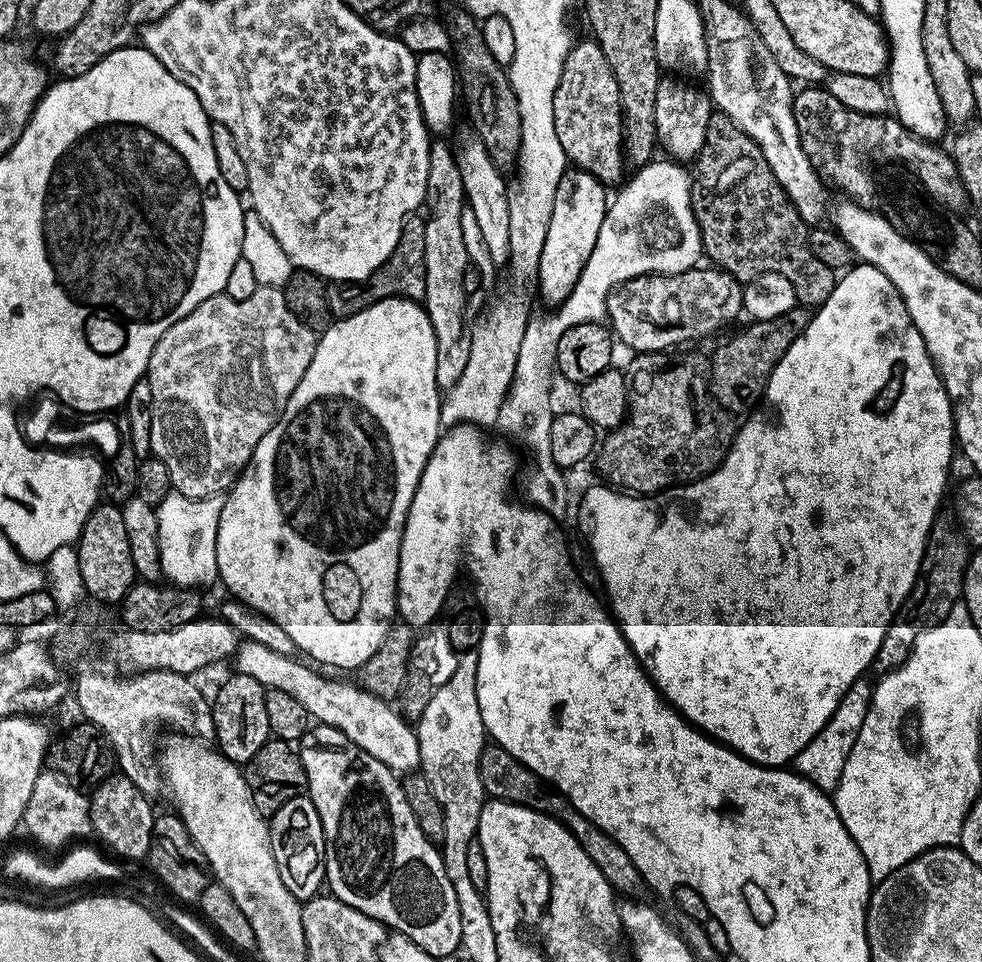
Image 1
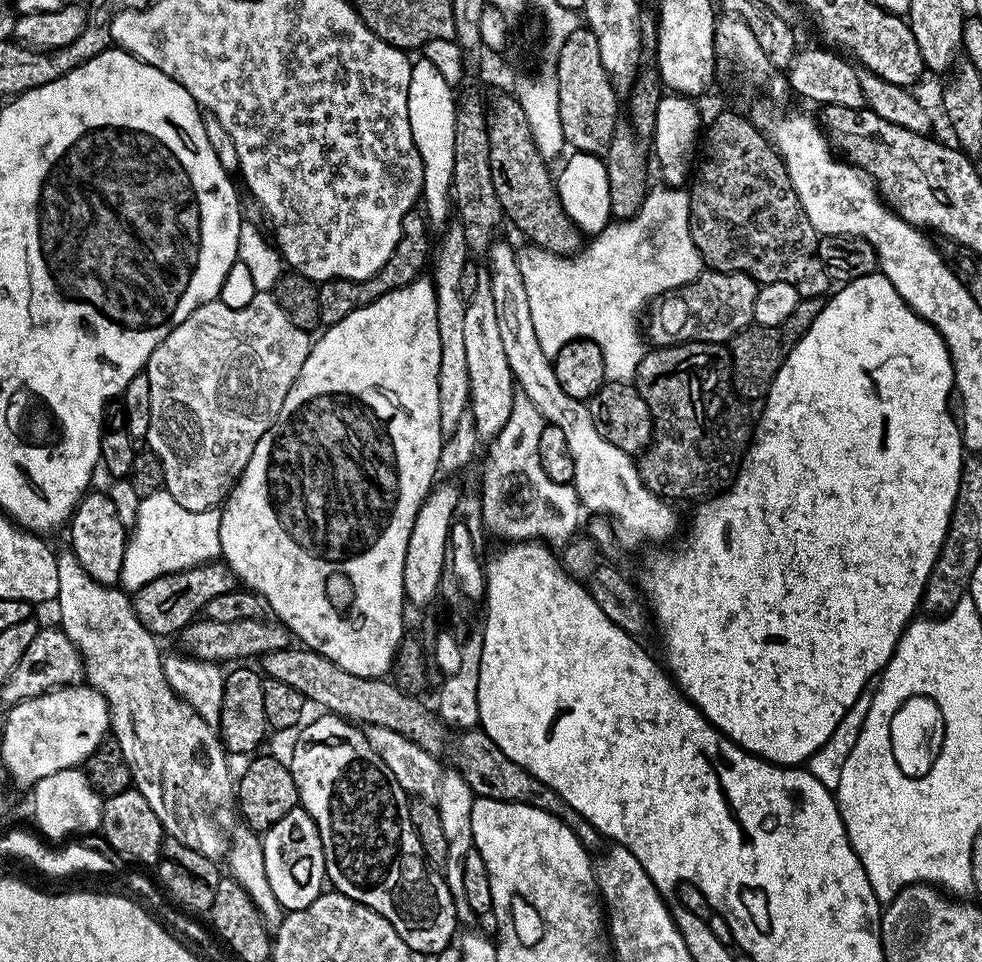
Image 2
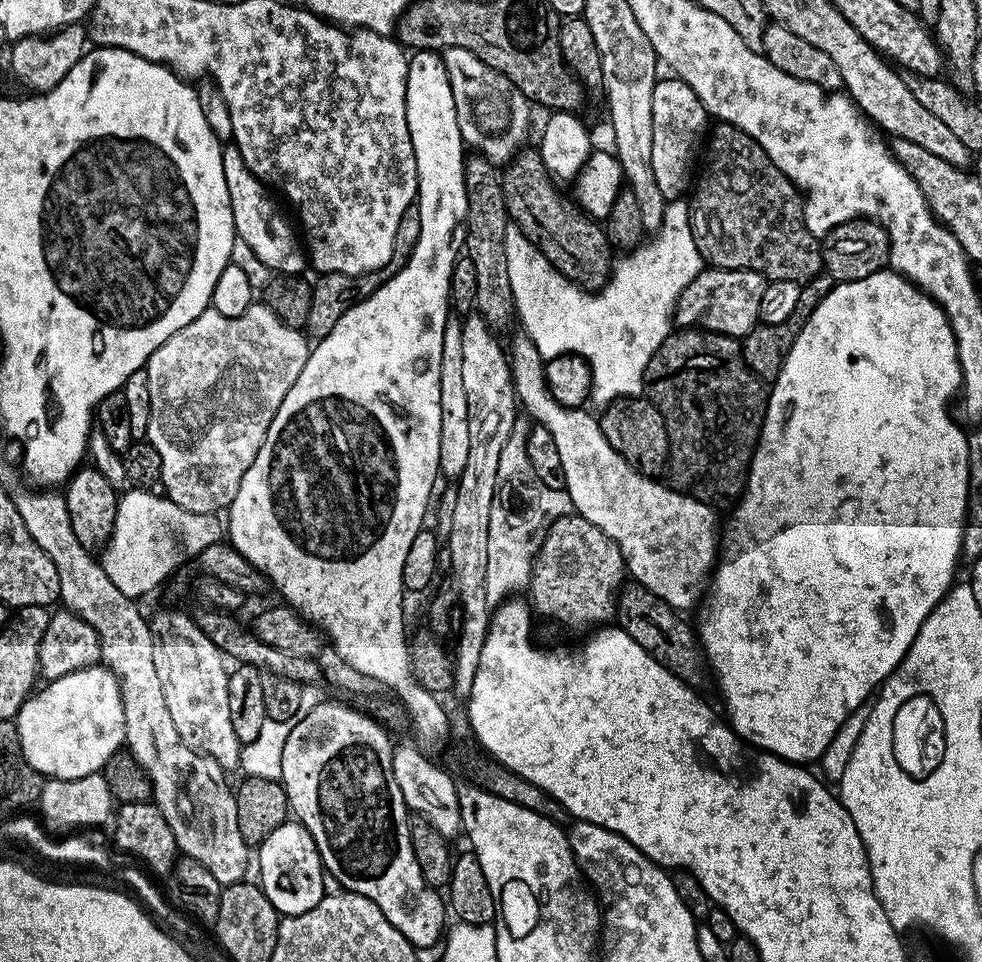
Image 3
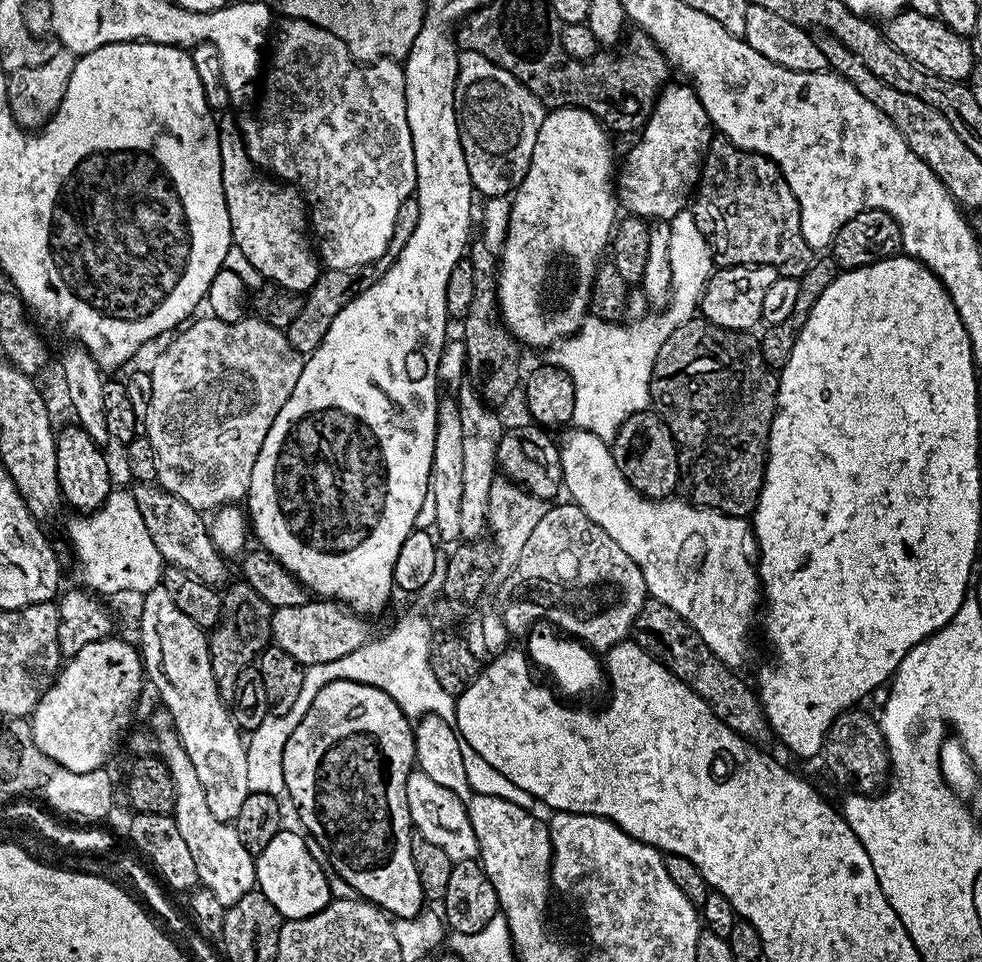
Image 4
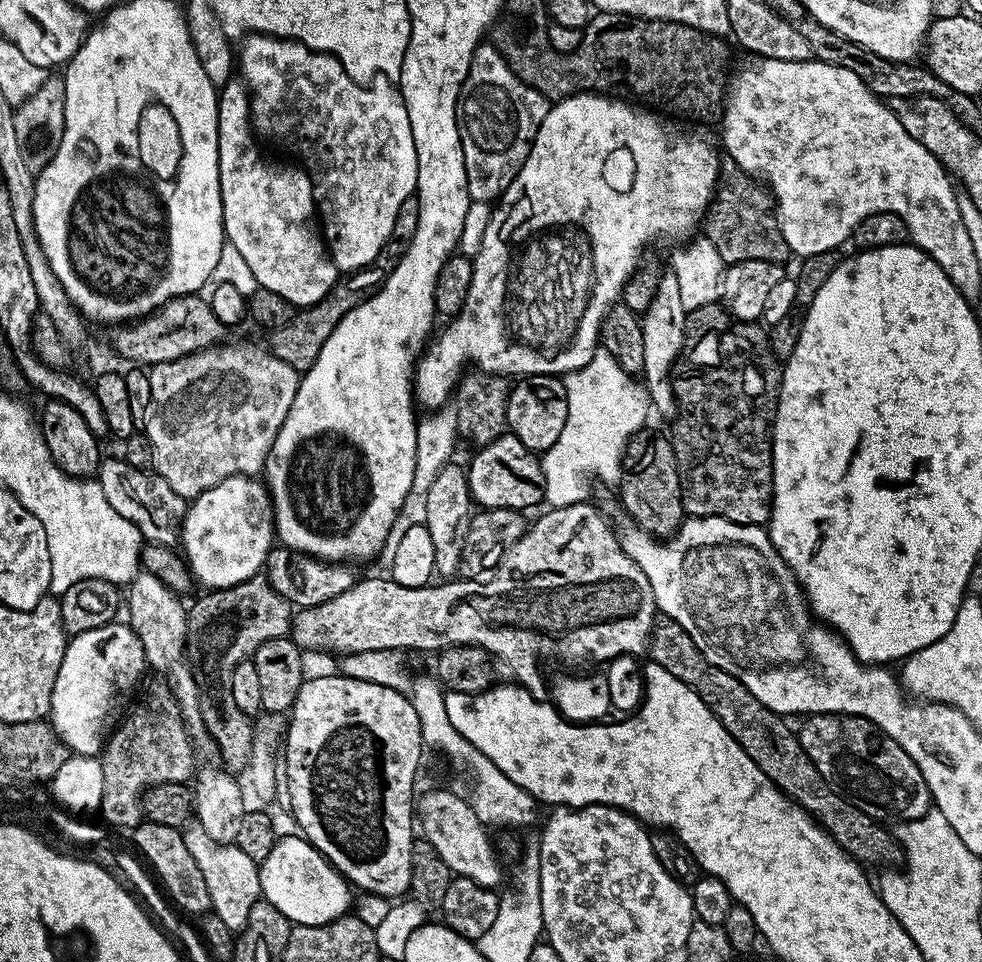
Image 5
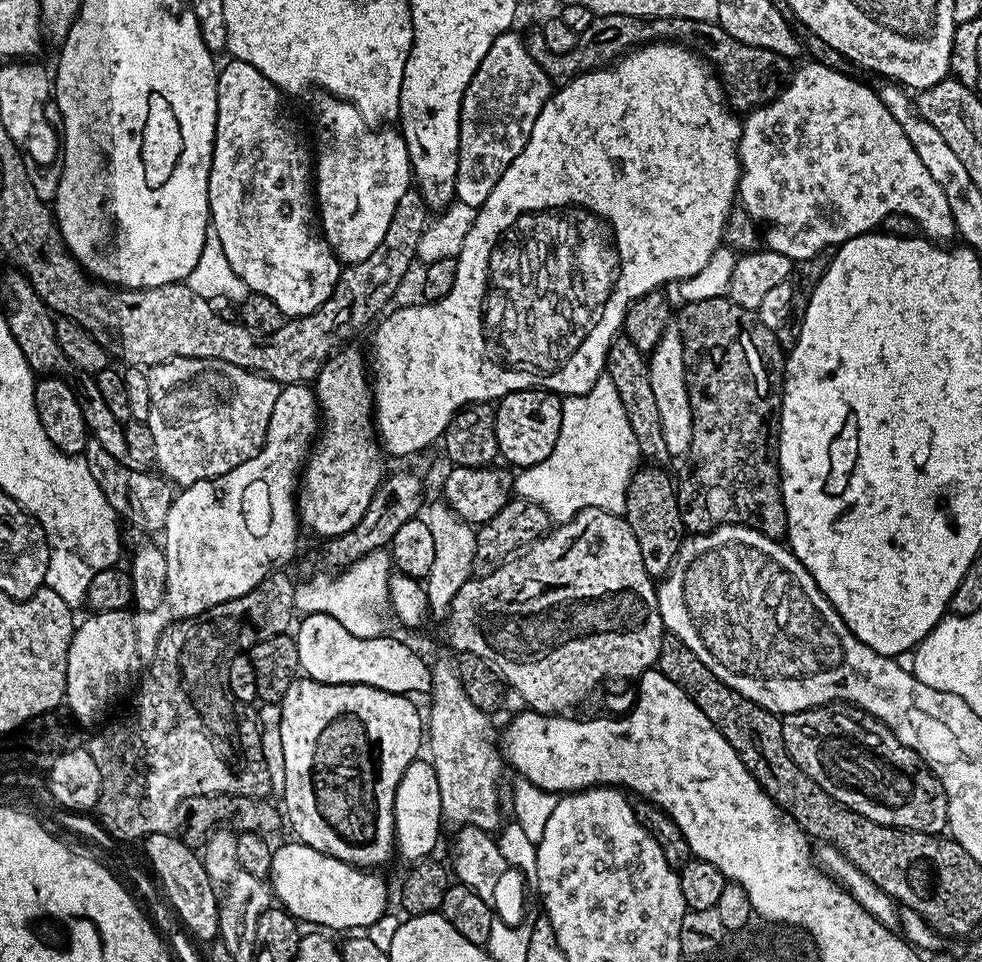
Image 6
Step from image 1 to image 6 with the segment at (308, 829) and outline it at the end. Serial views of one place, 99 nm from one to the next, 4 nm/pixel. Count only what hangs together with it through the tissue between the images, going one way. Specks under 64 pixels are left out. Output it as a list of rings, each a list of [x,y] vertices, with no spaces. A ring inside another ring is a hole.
[[[291,843],[273,851],[270,887],[279,907],[295,916],[297,921],[324,930],[366,930],[389,911],[388,888],[382,877],[375,876],[375,871],[361,870],[355,864],[347,864],[314,850],[308,844]]]

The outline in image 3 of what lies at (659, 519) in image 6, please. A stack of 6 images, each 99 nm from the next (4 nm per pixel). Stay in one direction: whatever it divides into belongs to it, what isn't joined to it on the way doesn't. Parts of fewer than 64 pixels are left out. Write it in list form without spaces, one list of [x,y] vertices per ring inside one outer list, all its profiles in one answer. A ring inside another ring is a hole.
[[[624,397],[607,405],[599,415],[600,429],[616,453],[642,476],[655,477],[667,467],[669,438],[665,419],[647,397]]]

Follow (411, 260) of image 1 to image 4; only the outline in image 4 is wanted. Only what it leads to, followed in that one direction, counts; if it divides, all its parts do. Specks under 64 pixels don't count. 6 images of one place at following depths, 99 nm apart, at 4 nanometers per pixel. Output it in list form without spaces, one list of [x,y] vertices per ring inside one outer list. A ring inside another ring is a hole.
[[[410,195],[406,198],[406,202],[402,202],[402,206],[398,206],[398,214],[394,217],[394,234],[390,238],[390,246],[384,251],[382,258],[361,268],[351,268],[350,270],[330,268],[321,271],[314,286],[303,297],[304,305],[299,311],[298,318],[290,323],[286,331],[290,346],[294,346],[296,352],[310,354],[314,350],[318,350],[322,338],[326,338],[326,330],[330,330],[330,322],[334,322],[334,318],[338,318],[338,314],[342,314],[342,310],[353,298],[370,290],[370,286],[374,286],[374,282],[378,282],[382,278],[382,274],[386,274],[386,270],[390,270],[390,266],[398,258],[402,246],[406,246],[406,242],[410,242],[410,234],[414,234],[414,226],[418,226],[418,202],[415,195]]]

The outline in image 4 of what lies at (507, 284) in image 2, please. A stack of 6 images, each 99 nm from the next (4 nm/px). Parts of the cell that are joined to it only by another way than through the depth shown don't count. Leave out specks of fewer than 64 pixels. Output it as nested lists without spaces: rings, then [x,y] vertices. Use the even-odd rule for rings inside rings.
[[[572,430],[562,440],[560,450],[564,488],[569,492],[571,503],[579,506],[592,519],[592,523],[602,526],[614,542],[642,570],[642,578],[648,587],[651,599],[666,602],[670,610],[678,615],[699,634],[702,642],[710,646],[716,659],[733,670],[748,660],[748,643],[752,640],[752,619],[757,619],[762,604],[762,585],[758,571],[758,549],[756,533],[747,519],[725,516],[714,508],[701,508],[687,499],[669,498],[652,500],[640,495],[634,486],[618,470],[612,457],[611,447],[594,434]]]

